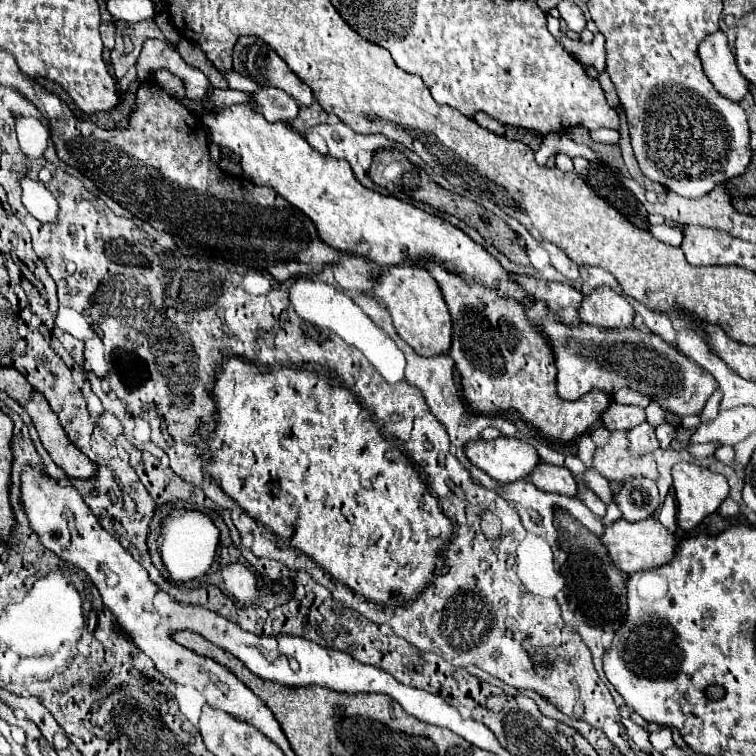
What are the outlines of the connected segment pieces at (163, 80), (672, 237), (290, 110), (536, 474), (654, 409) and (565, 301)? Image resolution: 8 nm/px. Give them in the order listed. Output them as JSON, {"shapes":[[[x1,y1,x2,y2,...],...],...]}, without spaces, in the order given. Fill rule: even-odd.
{"shapes":[[[158,70,156,72,156,82,160,88,164,88,166,92,170,92,170,96,184,100,184,84,180,78,172,76,168,70]],[[662,224,662,226,648,226,648,230,652,232,654,238,658,238,658,240,670,244,670,246,680,246,682,244,682,232,676,230,676,228,670,228,670,226]],[[270,86,252,92,250,106,268,122,292,122,298,116,298,102,290,94]],[[540,462,536,464,536,468,530,472,528,480,546,492,558,492,558,494,566,494,566,496,576,496,576,480,570,474,570,470,554,466,554,464,546,464]],[[650,402,650,406,646,408,646,424,650,424,650,426,656,428,656,426,660,426,664,422,666,414,668,414,666,410,662,410,658,404]],[[516,276,516,280,528,296,546,300,548,308,556,312,562,322,566,324,580,322,576,308,578,308,578,300,582,300,582,292,576,290,574,286,562,282,546,282,532,276]]]}

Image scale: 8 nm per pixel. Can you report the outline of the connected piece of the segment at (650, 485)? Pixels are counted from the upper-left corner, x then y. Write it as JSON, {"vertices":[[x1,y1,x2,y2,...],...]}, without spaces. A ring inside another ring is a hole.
{"vertices":[[632,478,624,482,618,494,618,508,622,510,622,518,628,522,638,522,650,518,660,504,656,482,650,478]]}

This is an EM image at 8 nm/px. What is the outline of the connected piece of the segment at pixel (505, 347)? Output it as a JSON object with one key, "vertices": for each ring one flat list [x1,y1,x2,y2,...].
{"vertices":[[426,268,438,282,448,304,454,334,450,356,462,376,462,394,468,406,478,414,496,414,516,410,526,422,534,424,544,434,560,442,570,442,582,436,602,410,608,408,612,396,604,392,588,392,576,402,564,402,556,396,554,356,546,338,526,320,524,308,518,302,502,300,490,288,474,288,442,268]]}

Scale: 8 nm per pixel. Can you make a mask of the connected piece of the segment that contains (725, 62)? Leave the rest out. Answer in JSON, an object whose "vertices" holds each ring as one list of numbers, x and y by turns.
{"vertices":[[718,30,714,36,708,36,700,44,698,52,704,64,704,72,714,84,716,92,732,102,740,102,748,92,748,80,738,72,724,32]]}

